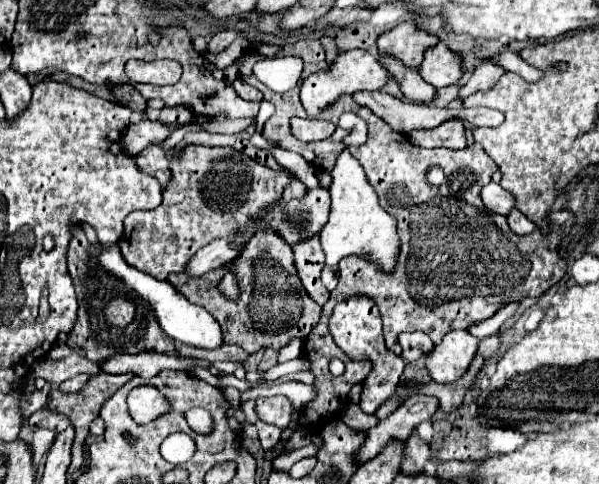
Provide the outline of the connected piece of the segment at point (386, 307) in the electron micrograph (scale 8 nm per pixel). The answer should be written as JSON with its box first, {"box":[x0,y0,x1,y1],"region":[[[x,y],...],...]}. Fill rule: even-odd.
{"box":[303,97,567,433],"region":[[[341,97],[333,107],[323,111],[319,119],[337,123],[339,115],[345,111],[357,113],[369,125],[367,143],[361,147],[347,149],[353,157],[357,157],[357,161],[365,169],[365,177],[369,185],[375,189],[381,207],[397,219],[401,253],[397,269],[391,275],[383,275],[367,259],[355,255],[341,259],[339,285],[331,291],[329,301],[323,305],[321,319],[305,337],[303,347],[303,357],[311,361],[311,373],[315,375],[313,385],[317,389],[315,399],[303,409],[305,417],[309,419],[307,429],[311,433],[319,433],[327,421],[343,415],[347,407],[349,389],[355,383],[363,383],[371,369],[369,361],[357,363],[353,359],[347,359],[347,355],[341,349],[337,349],[327,329],[327,321],[331,317],[333,307],[345,301],[349,295],[363,293],[377,303],[383,317],[385,345],[395,355],[401,355],[397,335],[403,331],[423,331],[434,344],[440,343],[449,329],[469,329],[471,325],[493,317],[507,303],[521,301],[523,297],[541,297],[549,287],[557,285],[567,273],[565,259],[559,257],[559,253],[553,247],[553,239],[543,235],[539,225],[533,233],[519,237],[509,231],[505,217],[491,213],[487,217],[487,209],[481,205],[479,191],[485,183],[491,181],[491,175],[493,171],[497,171],[497,165],[479,143],[473,143],[471,147],[459,151],[449,151],[443,147],[417,147],[409,143],[409,139],[403,133],[391,129],[373,111],[355,103],[351,97]],[[433,165],[441,167],[445,173],[445,183],[439,187],[431,187],[427,183],[427,171]],[[541,243],[547,243],[545,251],[541,251]],[[447,281],[449,289],[439,287],[447,285]],[[455,283],[457,289],[475,289],[475,293],[471,297],[459,297]],[[419,301],[425,301],[425,307],[422,308]],[[333,357],[339,357],[345,363],[345,373],[341,377],[329,377],[329,361]]]}

